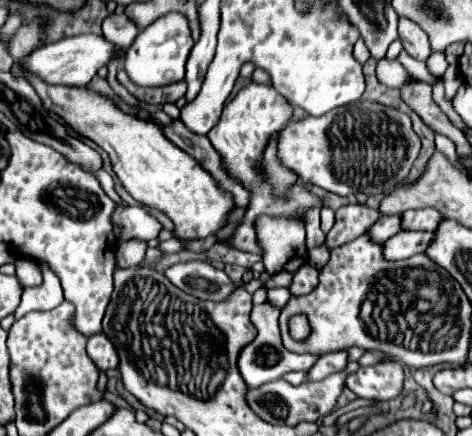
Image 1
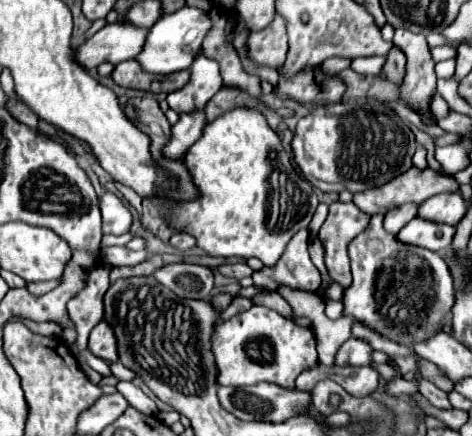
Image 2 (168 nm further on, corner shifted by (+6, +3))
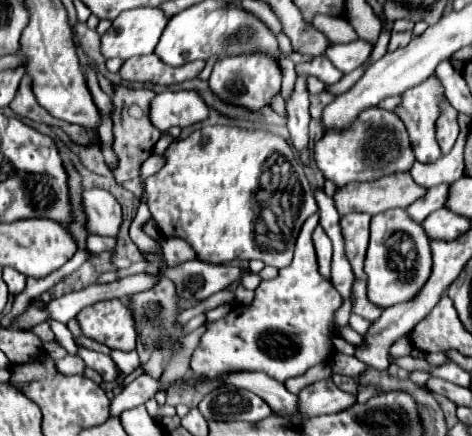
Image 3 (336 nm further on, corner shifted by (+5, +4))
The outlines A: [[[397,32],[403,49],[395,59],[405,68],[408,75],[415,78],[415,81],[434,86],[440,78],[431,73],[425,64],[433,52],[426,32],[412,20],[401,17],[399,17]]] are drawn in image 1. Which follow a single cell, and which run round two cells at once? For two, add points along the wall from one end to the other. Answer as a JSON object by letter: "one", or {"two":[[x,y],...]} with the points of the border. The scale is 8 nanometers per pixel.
{"A":{"two":[[403,48],[415,59],[424,63]]}}

